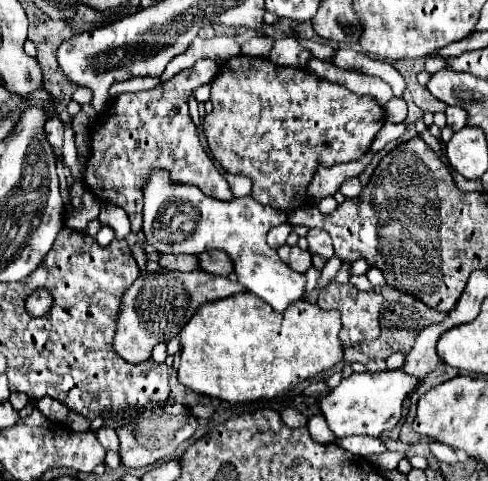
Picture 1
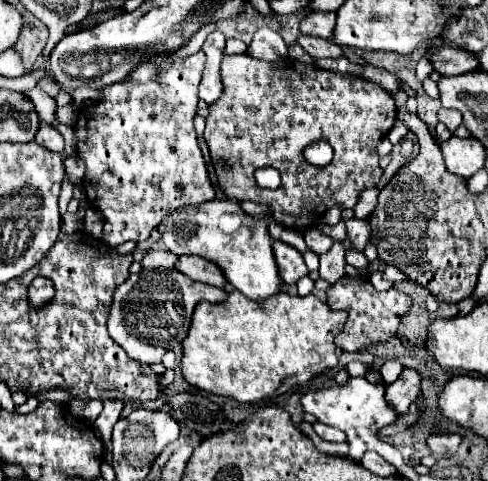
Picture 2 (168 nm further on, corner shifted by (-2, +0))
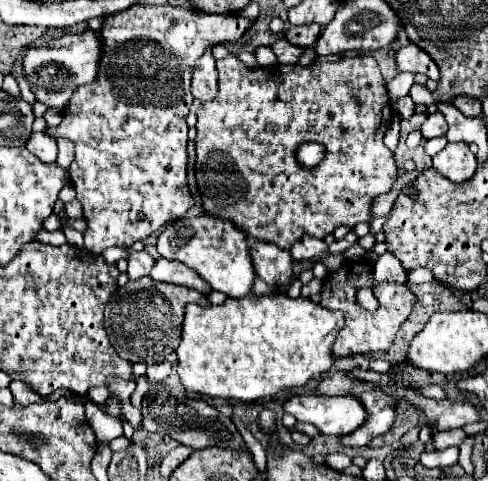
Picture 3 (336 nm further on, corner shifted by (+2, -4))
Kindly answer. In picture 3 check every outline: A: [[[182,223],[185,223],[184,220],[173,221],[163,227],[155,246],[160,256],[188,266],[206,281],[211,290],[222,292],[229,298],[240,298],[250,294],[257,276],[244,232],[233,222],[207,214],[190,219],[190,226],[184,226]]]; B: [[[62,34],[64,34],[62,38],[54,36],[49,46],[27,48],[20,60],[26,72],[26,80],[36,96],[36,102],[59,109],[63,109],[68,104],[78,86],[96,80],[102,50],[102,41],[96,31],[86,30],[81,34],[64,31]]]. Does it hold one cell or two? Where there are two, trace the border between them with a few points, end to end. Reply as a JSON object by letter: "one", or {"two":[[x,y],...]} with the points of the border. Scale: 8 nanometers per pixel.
{"A":"one","B":"one"}

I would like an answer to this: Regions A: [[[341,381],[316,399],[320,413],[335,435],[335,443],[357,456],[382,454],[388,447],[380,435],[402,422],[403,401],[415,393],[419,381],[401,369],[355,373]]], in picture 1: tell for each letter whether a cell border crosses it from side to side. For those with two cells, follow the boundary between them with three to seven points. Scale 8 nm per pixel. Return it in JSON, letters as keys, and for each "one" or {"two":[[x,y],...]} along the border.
{"A":{"two":[[335,437],[354,434],[380,437]]}}

